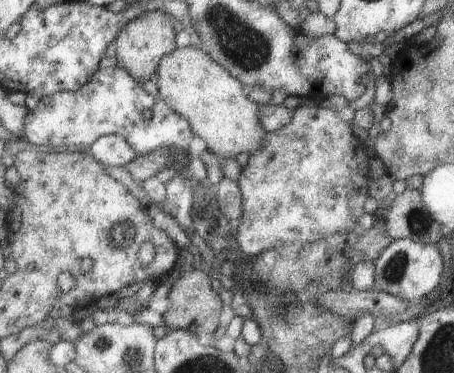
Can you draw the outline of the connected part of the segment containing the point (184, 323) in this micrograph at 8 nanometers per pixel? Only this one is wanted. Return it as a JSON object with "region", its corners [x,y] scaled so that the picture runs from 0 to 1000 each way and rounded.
{"region":[[[432,716],[427,721],[399,729],[394,748],[381,759],[377,780],[377,818],[350,834],[350,853],[374,887],[392,882],[421,882],[438,901],[463,903],[478,893],[478,882],[491,871],[487,847],[491,836],[491,802],[474,786],[467,759],[469,743]]]}

